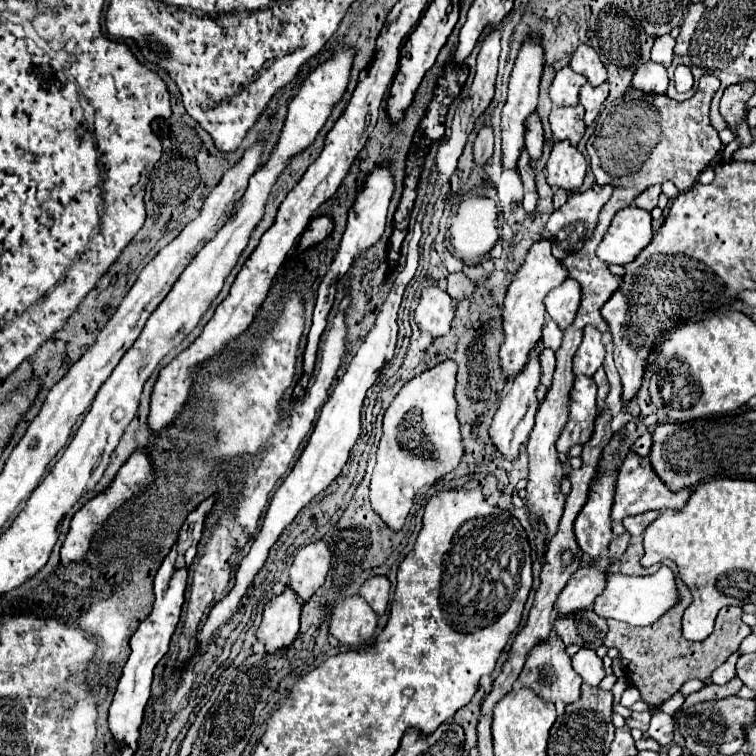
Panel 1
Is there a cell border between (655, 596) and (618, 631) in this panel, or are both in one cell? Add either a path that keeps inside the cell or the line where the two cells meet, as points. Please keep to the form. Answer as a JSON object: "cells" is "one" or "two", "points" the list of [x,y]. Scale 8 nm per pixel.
{"cells":"two","points":[[606,619],[620,620],[633,626],[653,625],[653,622],[656,622],[667,610],[676,606],[680,600],[675,584],[676,575]]}

